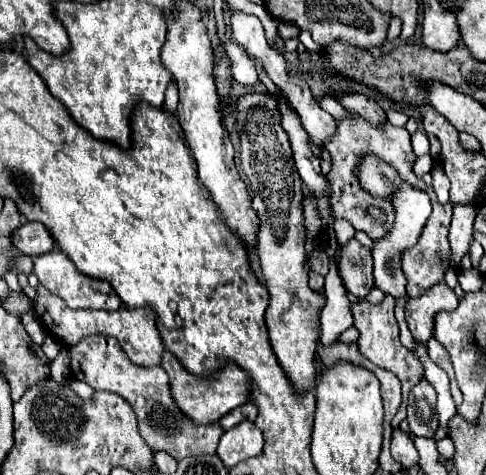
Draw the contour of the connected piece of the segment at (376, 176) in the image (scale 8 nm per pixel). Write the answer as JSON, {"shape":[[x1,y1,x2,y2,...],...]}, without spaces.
{"shape":[[363,156,363,160,359,160,359,168,355,168,355,176,359,176,359,184,363,184,365,192,371,192,377,198,391,198,393,208,395,208,395,222,393,228,381,238,373,242,373,260,375,260,375,288,379,288,381,292,393,296,395,300,405,298,405,274,401,268,401,258,403,252,411,246,417,244,421,230,431,214,431,200,427,196,427,192,413,188,411,184,403,182,399,178,399,174,395,172,395,168,391,168,391,164,387,164,385,160,379,160,377,156]]}

